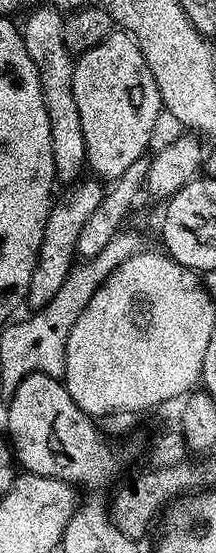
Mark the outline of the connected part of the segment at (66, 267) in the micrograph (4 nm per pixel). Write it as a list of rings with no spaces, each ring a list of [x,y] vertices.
[[[95,179],[80,180],[73,183],[61,199],[53,203],[52,210],[47,216],[46,228],[43,229],[42,244],[39,245],[39,252],[36,254],[35,268],[31,273],[28,289],[25,293],[27,305],[37,310],[44,307],[54,298],[69,274],[75,258],[79,232],[87,221],[87,217],[98,208],[103,198],[103,185]]]

